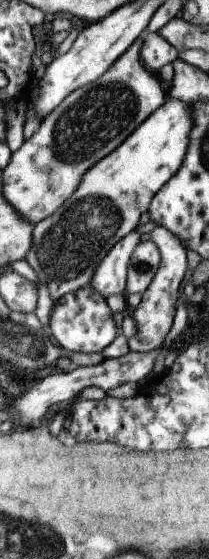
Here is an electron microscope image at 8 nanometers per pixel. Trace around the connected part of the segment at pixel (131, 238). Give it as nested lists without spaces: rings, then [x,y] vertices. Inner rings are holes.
[[[133,229],[126,233],[98,263],[89,285],[104,298],[121,294],[126,284],[126,269],[135,246],[141,242],[139,233]]]

